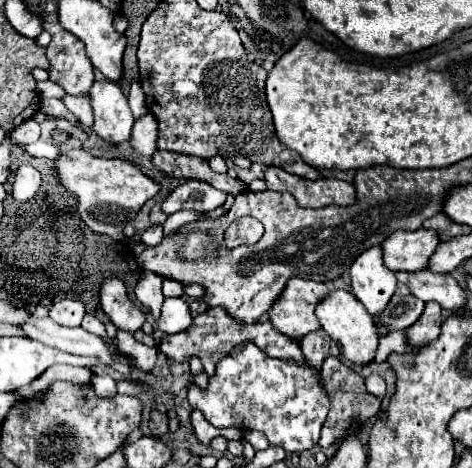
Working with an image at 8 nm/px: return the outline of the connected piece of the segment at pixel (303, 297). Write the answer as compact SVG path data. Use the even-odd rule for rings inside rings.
M300 277L290 279L278 301L274 301L274 307L268 309L274 329L290 339L302 339L306 333L316 331L320 323L314 309L326 295L328 287L324 283L306 281Z

